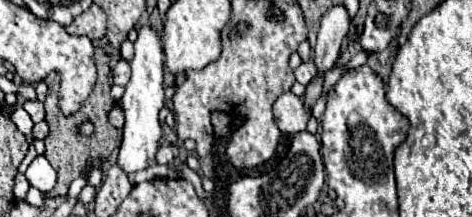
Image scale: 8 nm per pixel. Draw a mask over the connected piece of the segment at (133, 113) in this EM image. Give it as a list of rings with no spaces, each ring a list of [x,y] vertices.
[[[153,26],[139,28],[139,36],[135,40],[135,56],[131,60],[131,72],[133,72],[131,80],[125,86],[125,94],[121,98],[125,126],[123,126],[123,142],[119,150],[119,160],[117,160],[117,164],[127,174],[153,166],[155,152],[161,140],[159,110],[163,108],[163,44],[161,44],[159,32]]]

